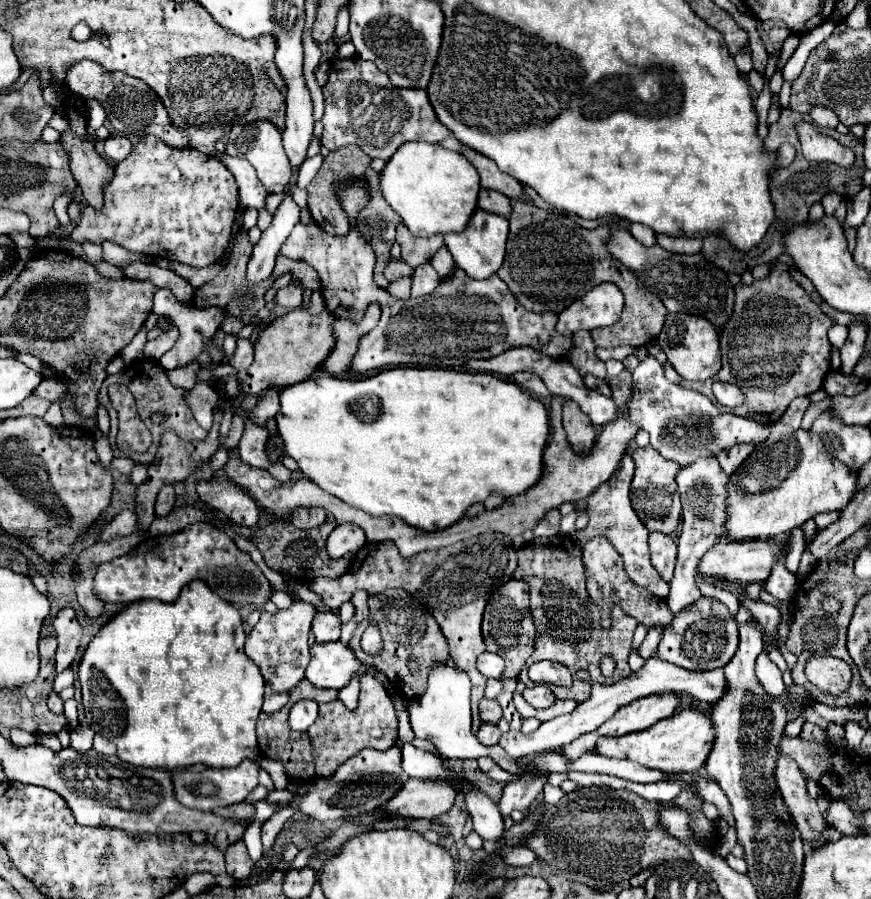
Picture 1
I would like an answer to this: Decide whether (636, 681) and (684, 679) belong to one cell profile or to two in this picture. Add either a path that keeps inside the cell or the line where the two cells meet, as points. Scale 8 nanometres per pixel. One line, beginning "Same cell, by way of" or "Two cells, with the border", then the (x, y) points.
Same cell, by way of (659, 682)

